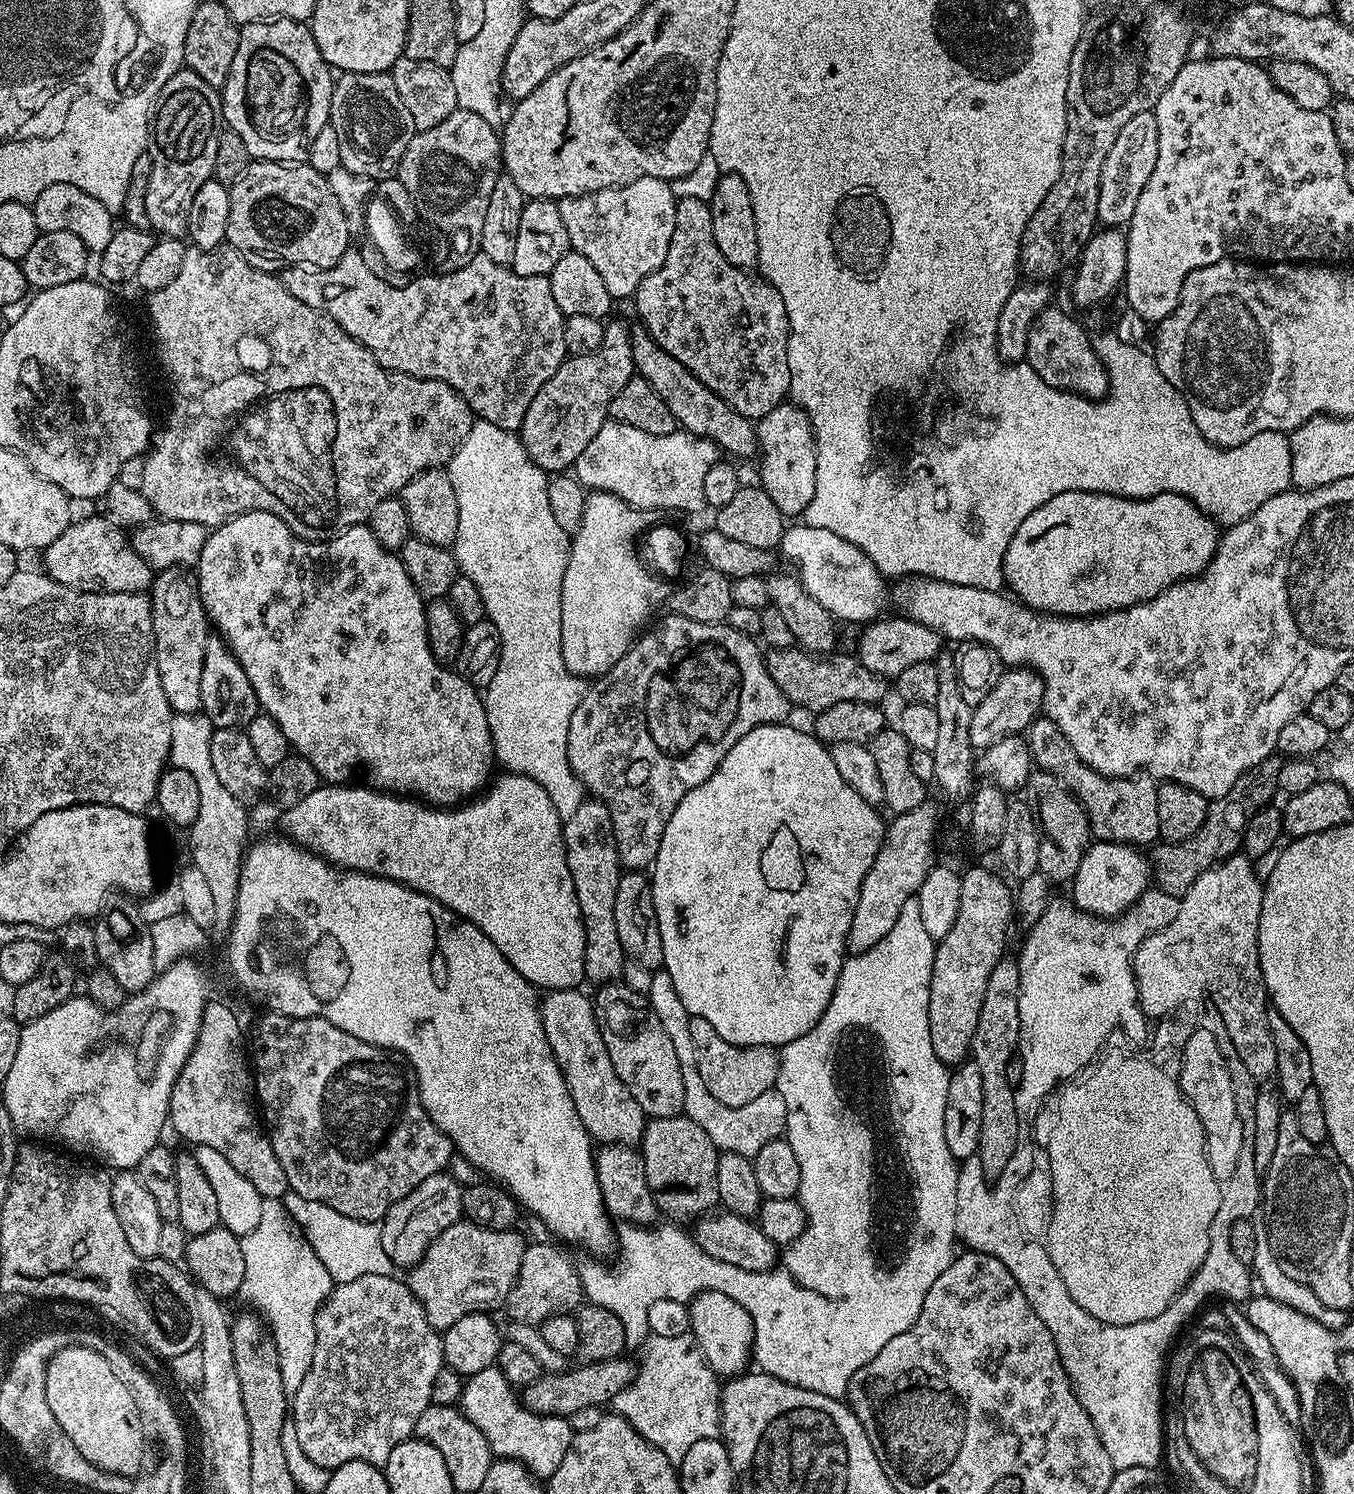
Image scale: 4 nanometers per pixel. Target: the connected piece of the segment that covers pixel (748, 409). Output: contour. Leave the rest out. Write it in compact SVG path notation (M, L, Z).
M688 196L685 200L683 197L676 201L674 238L670 238L670 250L666 250L666 262L662 262L662 266L658 266L658 270L654 270L646 278L642 278L634 297L634 303L636 303L636 312L640 315L639 323L648 331L652 340L658 342L658 346L662 346L662 350L666 350L666 354L678 358L678 362L682 362L682 366L686 366L686 370L693 372L711 392L718 394L718 398L726 401L738 414L742 414L747 420L758 422L763 416L770 414L770 410L785 403L786 397L789 395L790 362L788 361L788 315L784 309L780 291L767 279L759 280L758 277L752 275L756 274L749 274L745 269L735 268L730 262L726 262L726 258L722 258L722 250L718 250L712 233L711 207L705 201L703 204L696 196Z

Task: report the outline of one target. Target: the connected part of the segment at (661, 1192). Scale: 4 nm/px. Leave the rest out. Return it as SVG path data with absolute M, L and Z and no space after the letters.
M683 1114L649 1119L644 1126L644 1135L638 1141L638 1151L656 1207L663 1215L664 1212L668 1215L665 1217L676 1222L691 1221L717 1207L718 1149L710 1142L706 1130L698 1126L698 1122Z

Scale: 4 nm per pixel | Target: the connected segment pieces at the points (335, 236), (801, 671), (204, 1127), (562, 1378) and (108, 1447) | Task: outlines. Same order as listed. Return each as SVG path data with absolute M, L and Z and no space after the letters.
M257 160L249 163L245 172L230 188L230 218L226 222L226 240L256 268L273 274L285 268L307 266L329 268L337 264L342 254L350 251L350 233L346 214L338 206L338 198L328 185L325 173L311 168L306 162Z
M799 646L790 648L768 648L764 661L770 678L774 678L774 686L786 694L789 705L805 708L809 714L826 710L830 706L838 706L838 702L866 702L879 705L884 696L885 677L874 674L862 666L855 655L821 658L811 652L805 652Z
M212 1002L204 1009L196 1045L172 1091L170 1128L182 1139L189 1140L189 1145L201 1144L219 1150L230 1161L230 1166L234 1166L234 1170L238 1170L242 1178L248 1179L254 1190L258 1190L258 1194L265 1200L283 1200L290 1190L286 1170L282 1170L282 1162L278 1162L278 1154L274 1154L274 1146L258 1115L254 1076L250 1071L249 1061L248 1064L244 1061L244 1036L240 1033L240 1020L224 1004Z
M625 1358L603 1360L593 1364L581 1363L580 1368L569 1367L551 1374L541 1374L536 1381L522 1388L522 1403L539 1416L562 1416L571 1418L583 1408L600 1408L611 1405L614 1394L622 1390L636 1376L637 1365Z
M79 1347L62 1349L46 1370L46 1399L51 1413L86 1461L117 1478L139 1470L144 1460L146 1424L102 1354Z

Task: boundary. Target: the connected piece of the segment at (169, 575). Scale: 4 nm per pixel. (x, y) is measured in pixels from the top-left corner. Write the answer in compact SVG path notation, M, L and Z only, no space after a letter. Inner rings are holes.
M187 567L165 568L155 573L150 585L150 599L152 633L156 639L156 665L168 705L176 714L199 713L202 702L202 662L210 635L210 621L204 613L199 583Z

